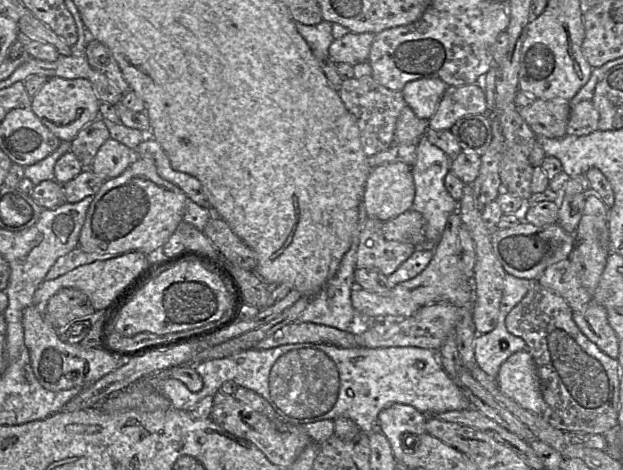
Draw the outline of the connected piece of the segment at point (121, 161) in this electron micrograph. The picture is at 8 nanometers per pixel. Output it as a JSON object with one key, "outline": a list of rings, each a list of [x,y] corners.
{"outline":[[[109,138],[98,149],[89,169],[102,178],[115,178],[122,174],[135,159],[134,150]]]}

